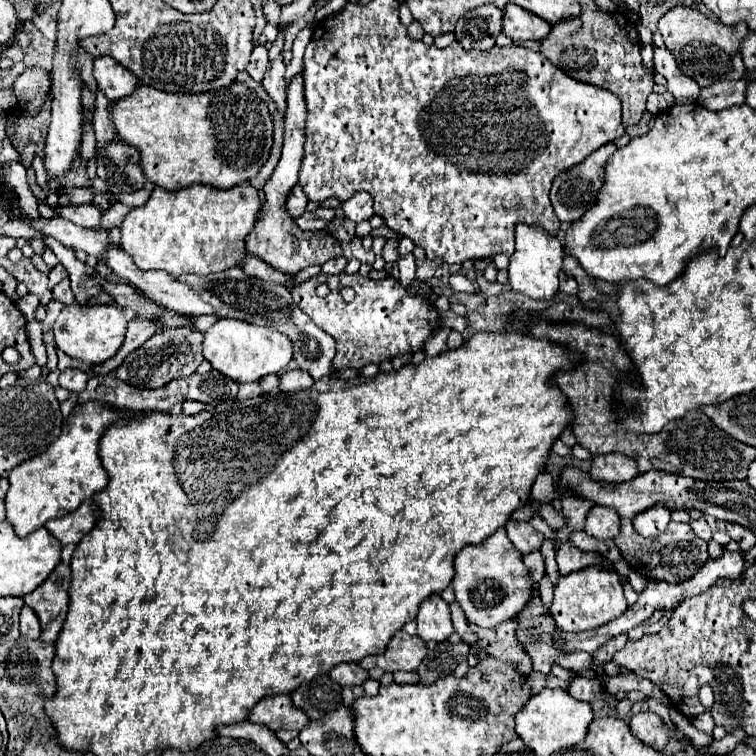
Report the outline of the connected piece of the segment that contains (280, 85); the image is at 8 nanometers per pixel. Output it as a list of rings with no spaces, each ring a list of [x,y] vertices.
[[[280,30],[278,38],[274,40],[272,48],[268,50],[268,70],[264,74],[262,86],[270,94],[270,98],[276,102],[278,110],[286,110],[286,82],[284,82],[284,72],[286,66],[282,62],[282,46],[284,46],[284,30]]]

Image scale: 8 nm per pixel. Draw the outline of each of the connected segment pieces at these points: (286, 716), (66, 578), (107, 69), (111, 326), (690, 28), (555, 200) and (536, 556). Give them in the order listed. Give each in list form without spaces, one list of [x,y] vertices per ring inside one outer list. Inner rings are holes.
[[[282,694],[282,696],[262,698],[262,702],[258,702],[254,706],[254,710],[248,714],[248,722],[264,724],[270,730],[300,732],[310,722],[310,718],[302,710],[298,710],[290,704],[290,696]]]
[[[58,564],[50,574],[50,578],[42,582],[42,586],[38,586],[34,592],[24,596],[26,606],[30,606],[40,620],[42,642],[50,642],[50,644],[56,642],[62,630],[66,612],[68,612],[68,602],[70,602],[70,596],[68,596],[70,582],[72,582],[70,566]]]
[[[110,56],[94,58],[94,78],[110,102],[126,98],[138,88],[138,78]]]
[[[72,304],[72,306],[66,306],[56,318],[54,338],[56,338],[58,350],[94,366],[94,364],[106,362],[120,350],[126,336],[126,328],[128,328],[128,320],[124,318],[122,310],[114,304],[108,304],[108,306]]]
[[[678,6],[668,10],[660,18],[658,30],[664,38],[666,48],[674,54],[678,68],[682,68],[692,80],[696,80],[698,86],[706,88],[718,80],[740,80],[746,74],[742,56],[740,56],[740,42],[748,34],[746,22],[726,26],[722,22],[714,22],[706,18],[696,8]]]
[[[610,142],[606,146],[600,146],[594,154],[590,154],[584,162],[580,162],[578,166],[572,166],[570,170],[564,170],[562,174],[558,174],[552,182],[552,190],[550,190],[550,200],[554,206],[554,212],[560,220],[564,222],[576,222],[596,200],[596,194],[604,182],[604,164],[606,160],[616,152],[616,146]]]
[[[530,552],[530,554],[526,554],[526,556],[524,556],[524,564],[526,564],[526,568],[530,570],[532,580],[534,580],[534,582],[540,582],[542,576],[544,576],[544,570],[546,570],[542,554],[540,554],[540,552]]]

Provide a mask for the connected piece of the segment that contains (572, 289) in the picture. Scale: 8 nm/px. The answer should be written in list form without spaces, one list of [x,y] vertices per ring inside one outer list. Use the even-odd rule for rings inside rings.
[[[560,272],[560,292],[564,292],[564,294],[576,294],[578,292],[578,282],[572,276]]]

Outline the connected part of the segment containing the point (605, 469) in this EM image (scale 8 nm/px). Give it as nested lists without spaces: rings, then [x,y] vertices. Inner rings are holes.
[[[606,454],[606,456],[594,456],[590,478],[594,482],[608,482],[608,484],[620,484],[628,482],[638,474],[636,464],[632,458],[622,454]]]

